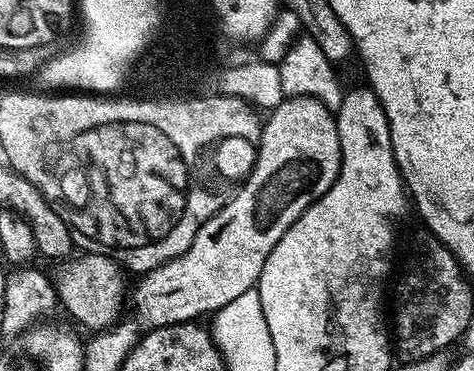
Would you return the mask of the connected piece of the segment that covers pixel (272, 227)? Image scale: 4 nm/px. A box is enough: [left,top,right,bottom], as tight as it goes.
[131,97,341,329]

